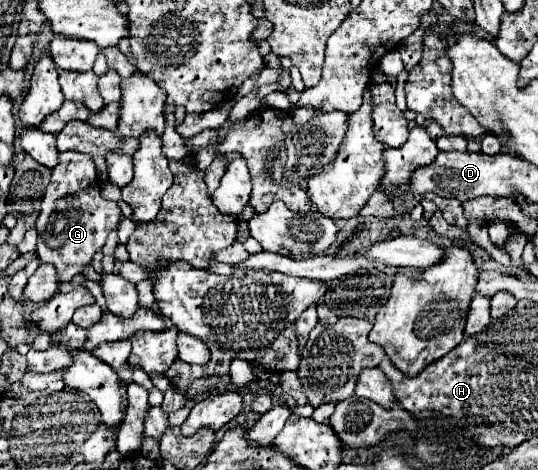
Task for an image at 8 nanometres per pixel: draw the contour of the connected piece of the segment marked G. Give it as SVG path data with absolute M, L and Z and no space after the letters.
M61 152L59 158L61 160L53 168L51 182L41 200L41 212L37 218L37 256L41 262L49 262L57 268L59 282L63 284L91 264L93 256L103 248L107 234L117 228L121 210L101 194L99 182L77 182L77 162L93 162L89 154Z

